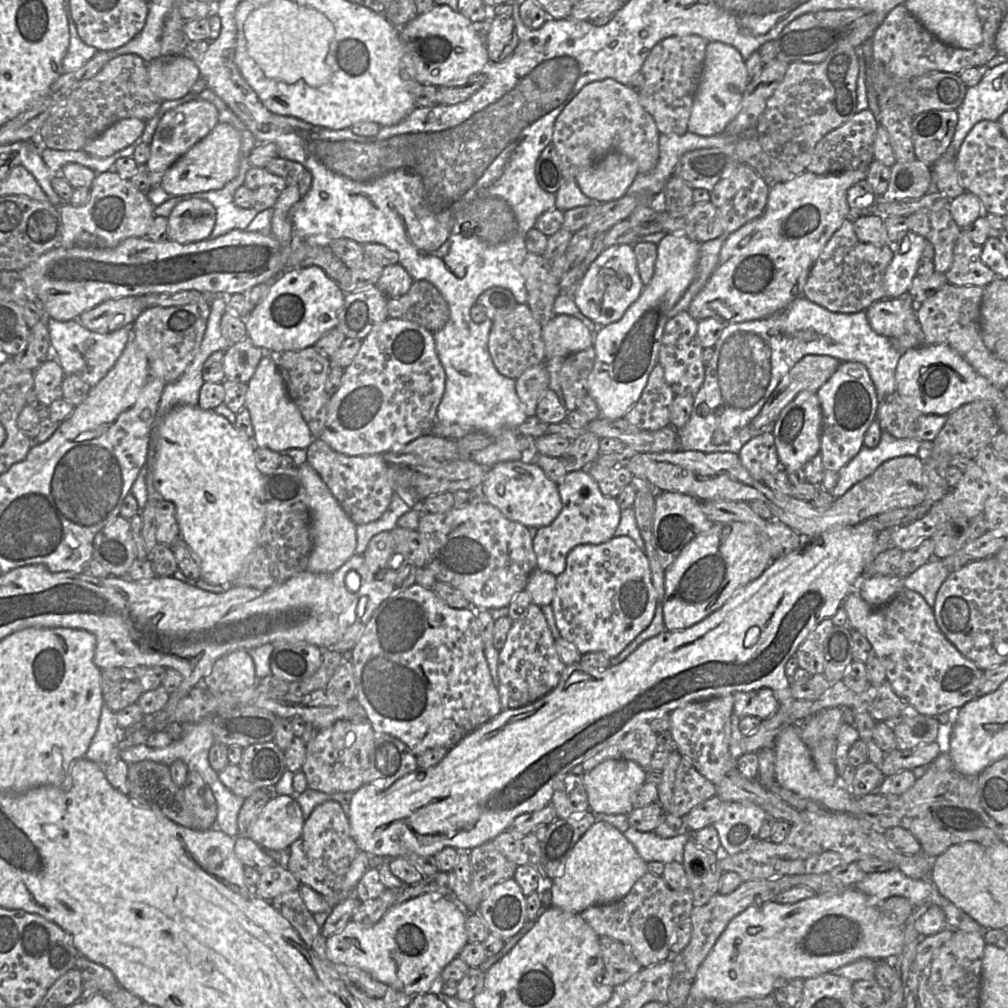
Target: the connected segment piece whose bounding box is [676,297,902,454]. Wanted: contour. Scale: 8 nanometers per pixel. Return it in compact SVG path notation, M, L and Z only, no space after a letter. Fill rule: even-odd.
M805 297L796 298L783 310L766 318L726 325L713 349L713 356L706 365L703 384L694 396L691 416L682 428L676 430L681 450L684 451L738 454L742 446L753 438L748 427L750 422L761 411L782 378L806 355L828 355L841 362L864 364L876 388L879 402L896 392L896 369L902 356L902 352L895 347L895 342L892 339L877 334L871 328L866 311L857 313L832 312ZM702 403L709 407L709 413L706 417L697 412ZM718 406L724 408L721 416L714 414L714 410ZM717 430L722 431L725 436L724 442L719 445L712 443L712 437Z

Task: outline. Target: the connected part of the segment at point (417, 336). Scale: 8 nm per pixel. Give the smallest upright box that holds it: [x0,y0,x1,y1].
[319,318,445,456]

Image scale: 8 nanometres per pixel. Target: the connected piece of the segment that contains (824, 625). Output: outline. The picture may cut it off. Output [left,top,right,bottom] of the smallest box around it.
[795,618,833,675]

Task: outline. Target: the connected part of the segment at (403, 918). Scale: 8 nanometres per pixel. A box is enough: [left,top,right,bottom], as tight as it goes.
[327,893,468,996]

